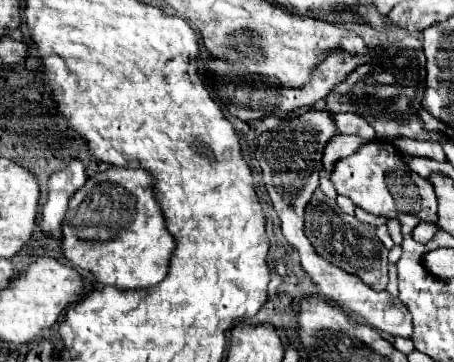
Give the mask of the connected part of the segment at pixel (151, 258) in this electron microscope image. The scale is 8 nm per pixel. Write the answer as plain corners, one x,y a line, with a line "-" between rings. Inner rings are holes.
112,166
88,178
70,198
62,234
62,252
76,268
92,272
102,286
132,290
162,282
168,274
168,264
176,246
174,236
170,236
164,226
152,176
142,168
132,170

